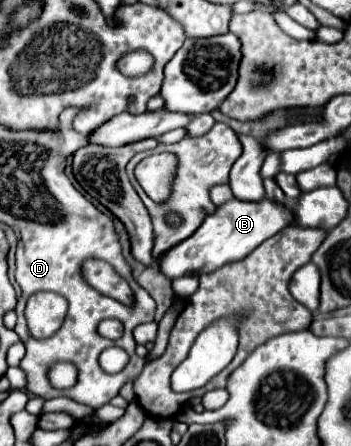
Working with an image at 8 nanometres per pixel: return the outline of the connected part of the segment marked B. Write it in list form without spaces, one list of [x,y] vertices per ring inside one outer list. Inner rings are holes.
[[[233,199],[217,207],[213,215],[207,215],[207,219],[199,225],[199,229],[193,235],[189,235],[169,251],[165,251],[159,259],[159,269],[169,279],[177,279],[189,273],[193,275],[205,267],[209,267],[209,273],[217,271],[227,263],[247,257],[257,245],[261,245],[265,239],[281,231],[291,219],[293,215],[289,209],[277,207],[277,203],[269,203],[267,199],[259,203]]]

